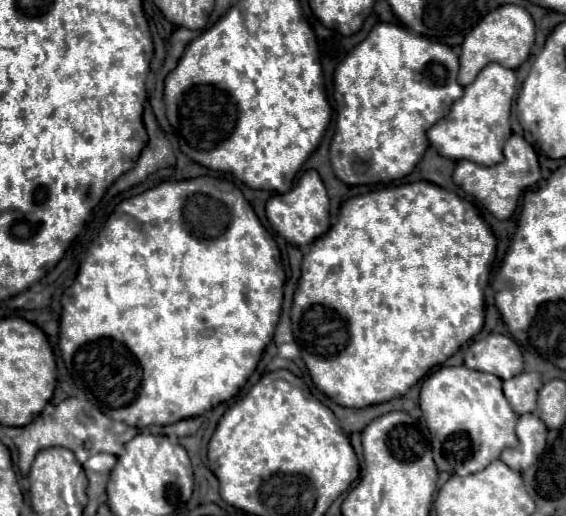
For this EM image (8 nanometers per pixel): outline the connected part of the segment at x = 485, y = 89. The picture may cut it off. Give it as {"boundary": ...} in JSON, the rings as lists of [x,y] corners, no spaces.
{"boundary":[[[489,63],[477,79],[465,87],[463,97],[457,99],[445,117],[445,121],[433,125],[427,131],[431,147],[449,159],[467,159],[479,165],[497,165],[503,161],[503,139],[511,135],[509,111],[515,97],[515,73],[499,63]]]}

